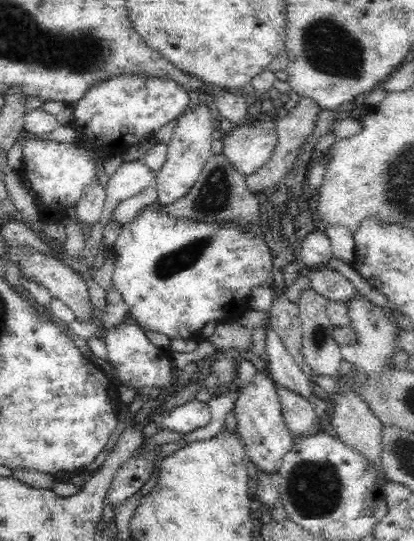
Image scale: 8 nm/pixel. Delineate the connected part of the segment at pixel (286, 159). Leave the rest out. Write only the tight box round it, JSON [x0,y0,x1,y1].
[245,98,321,197]

